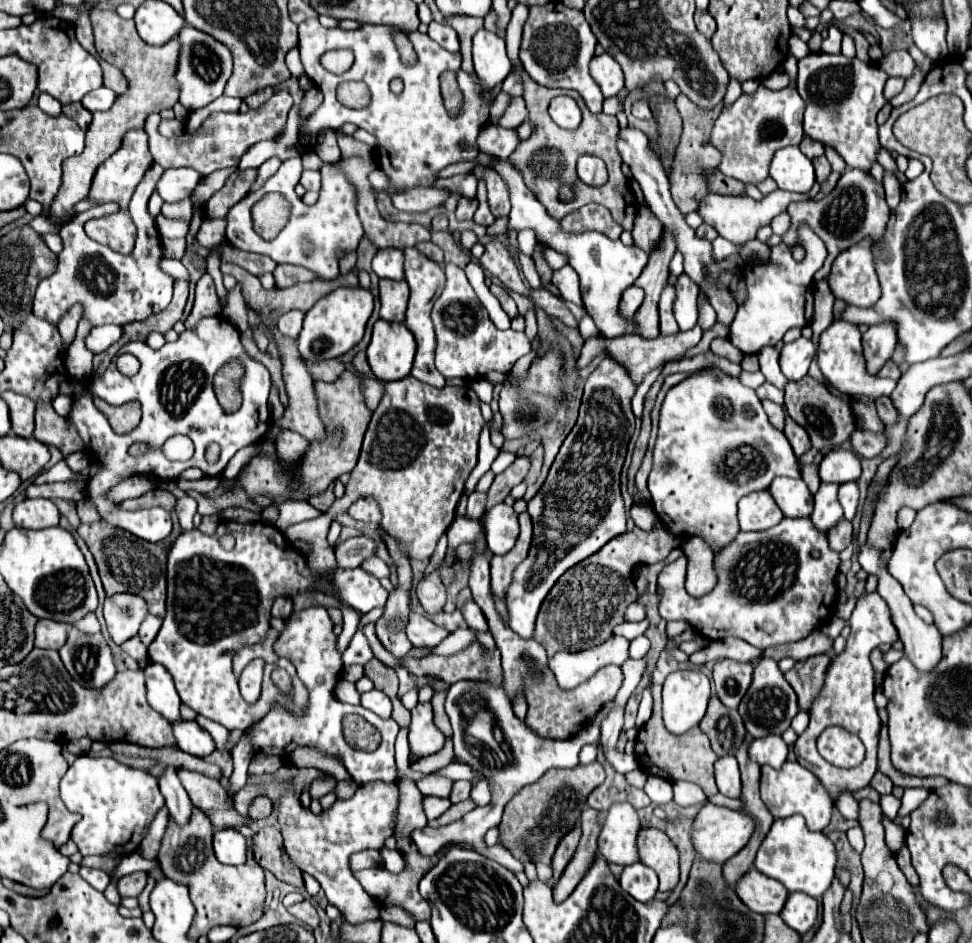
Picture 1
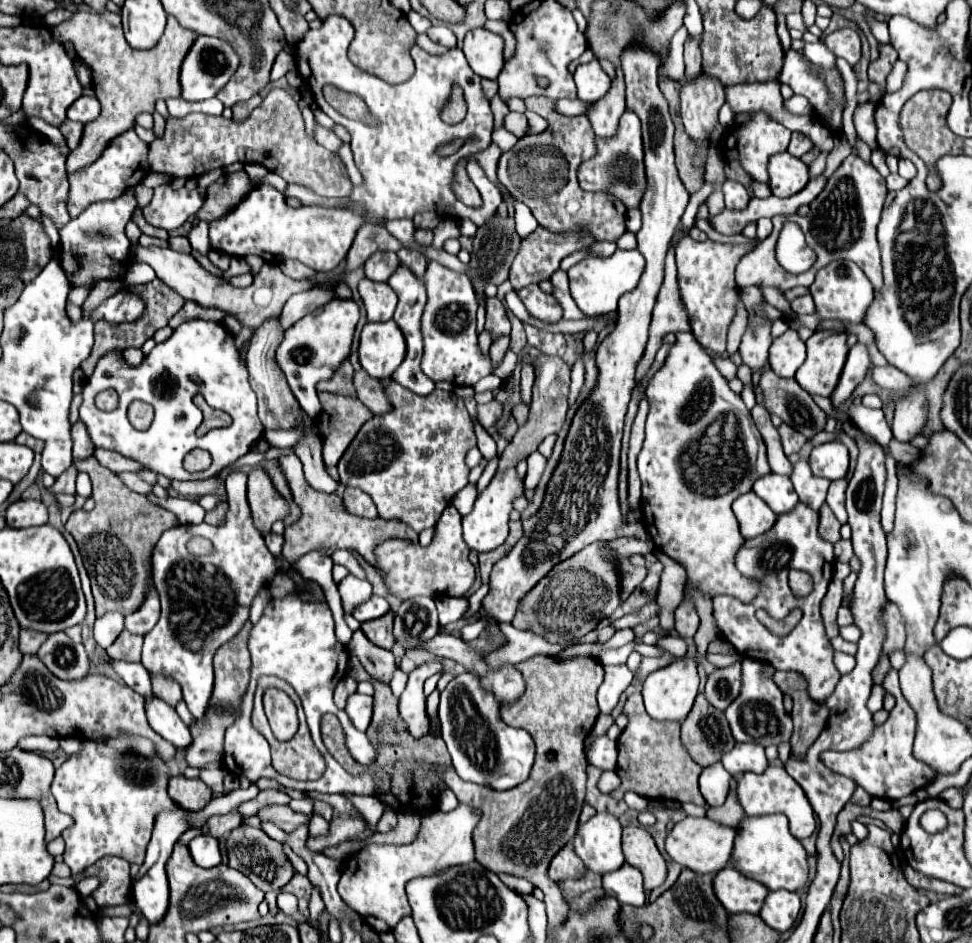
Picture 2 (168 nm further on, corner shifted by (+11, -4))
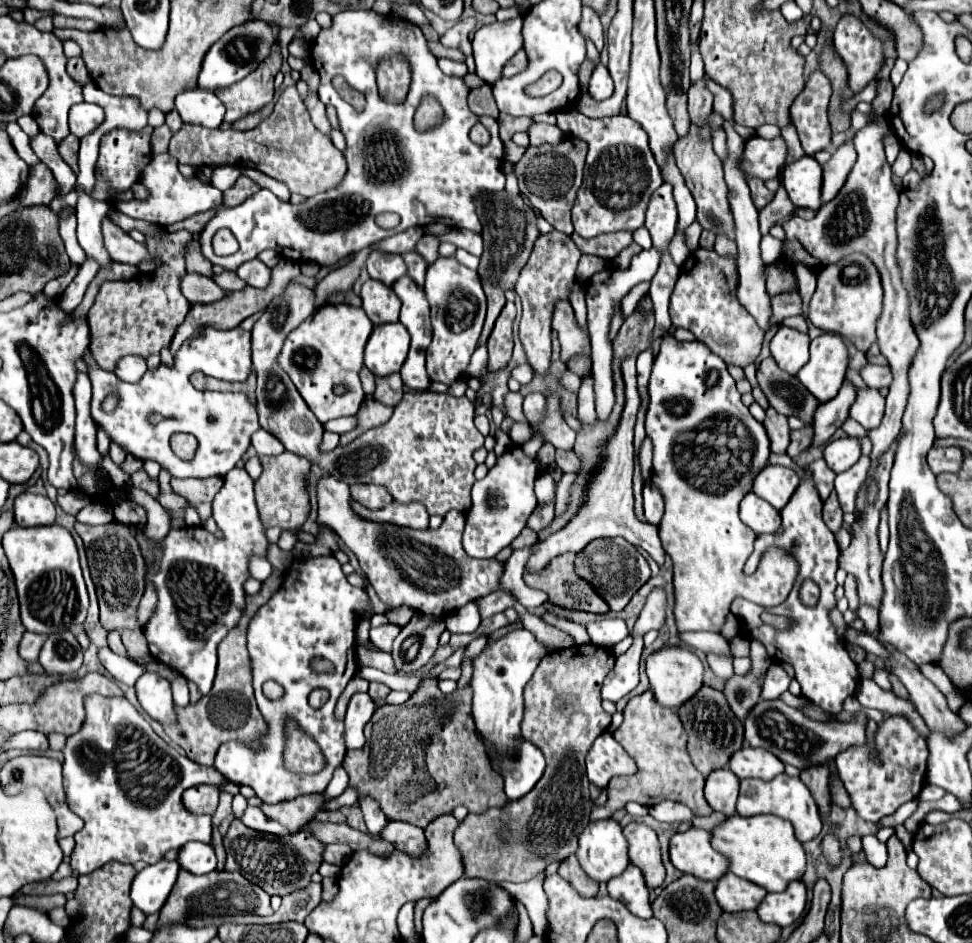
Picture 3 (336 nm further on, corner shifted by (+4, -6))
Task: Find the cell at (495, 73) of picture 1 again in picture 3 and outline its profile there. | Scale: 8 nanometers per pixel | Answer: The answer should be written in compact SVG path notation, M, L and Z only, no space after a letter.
M523 16L507 22L493 22L475 32L473 58L477 64L477 76L487 84L501 78L501 68L523 48Z

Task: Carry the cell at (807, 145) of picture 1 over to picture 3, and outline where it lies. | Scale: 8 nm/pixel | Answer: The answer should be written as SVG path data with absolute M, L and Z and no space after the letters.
M815 70L805 82L801 94L791 104L791 120L807 156L825 150L831 144L831 128L827 120L829 98L831 84L823 72Z

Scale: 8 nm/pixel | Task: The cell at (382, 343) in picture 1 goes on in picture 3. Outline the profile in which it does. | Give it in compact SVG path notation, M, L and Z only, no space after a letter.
M401 322L373 328L365 346L365 366L375 376L389 376L401 370L409 350L409 332Z

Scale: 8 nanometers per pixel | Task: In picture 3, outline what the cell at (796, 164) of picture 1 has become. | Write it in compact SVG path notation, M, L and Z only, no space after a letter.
M803 156L783 170L783 186L799 208L817 210L821 206L821 182L821 164L811 156Z

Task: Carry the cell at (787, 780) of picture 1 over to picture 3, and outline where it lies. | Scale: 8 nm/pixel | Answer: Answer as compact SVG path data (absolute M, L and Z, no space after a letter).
M779 774L773 780L741 780L741 792L737 802L737 814L741 816L757 816L757 814L775 814L783 820L789 820L795 828L795 838L799 842L807 842L819 836L823 824L819 810L815 808L815 800L807 786L799 778L791 778L787 774Z

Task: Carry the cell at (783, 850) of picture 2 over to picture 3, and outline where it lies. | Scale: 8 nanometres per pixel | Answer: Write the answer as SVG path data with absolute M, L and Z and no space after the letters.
M739 814L723 820L711 830L711 846L729 860L729 870L767 892L783 892L791 880L801 880L805 872L805 850L795 840L787 820L771 814L743 818Z

